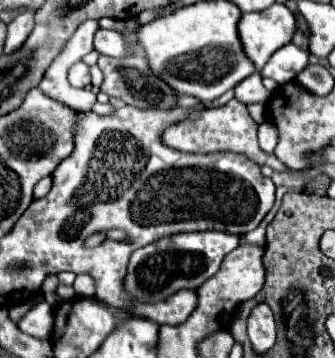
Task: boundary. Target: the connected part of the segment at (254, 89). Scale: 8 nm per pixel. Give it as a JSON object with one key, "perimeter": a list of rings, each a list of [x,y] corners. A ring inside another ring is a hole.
{"perimeter":[[[252,73],[250,77],[246,77],[244,81],[240,81],[234,87],[236,99],[250,105],[250,103],[266,103],[268,101],[268,91],[262,85],[262,77],[258,73]]]}

